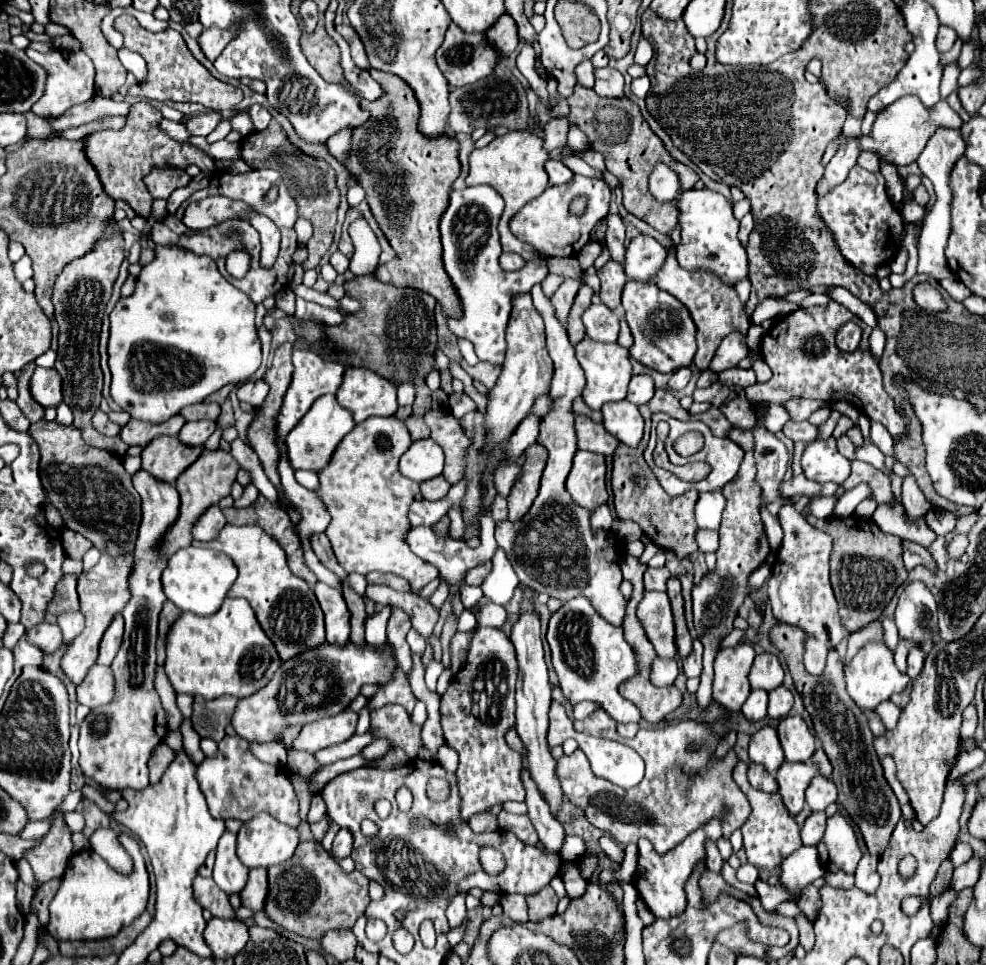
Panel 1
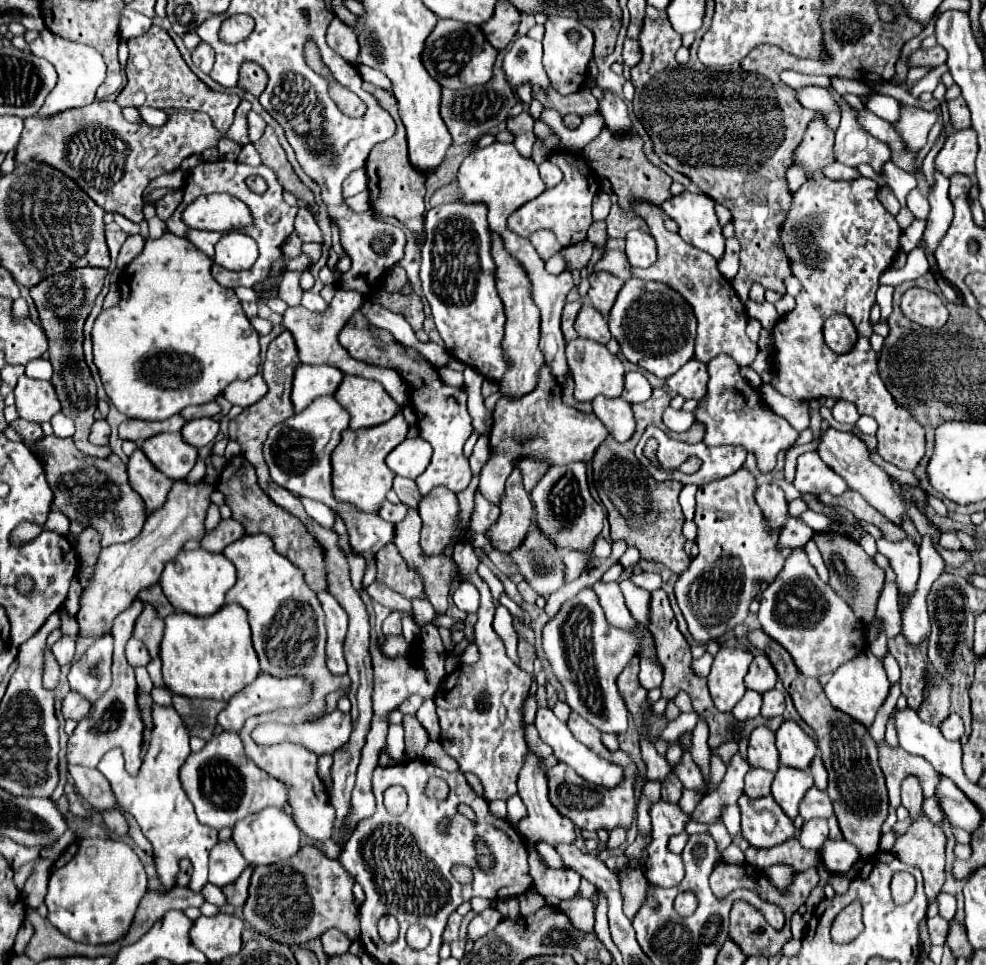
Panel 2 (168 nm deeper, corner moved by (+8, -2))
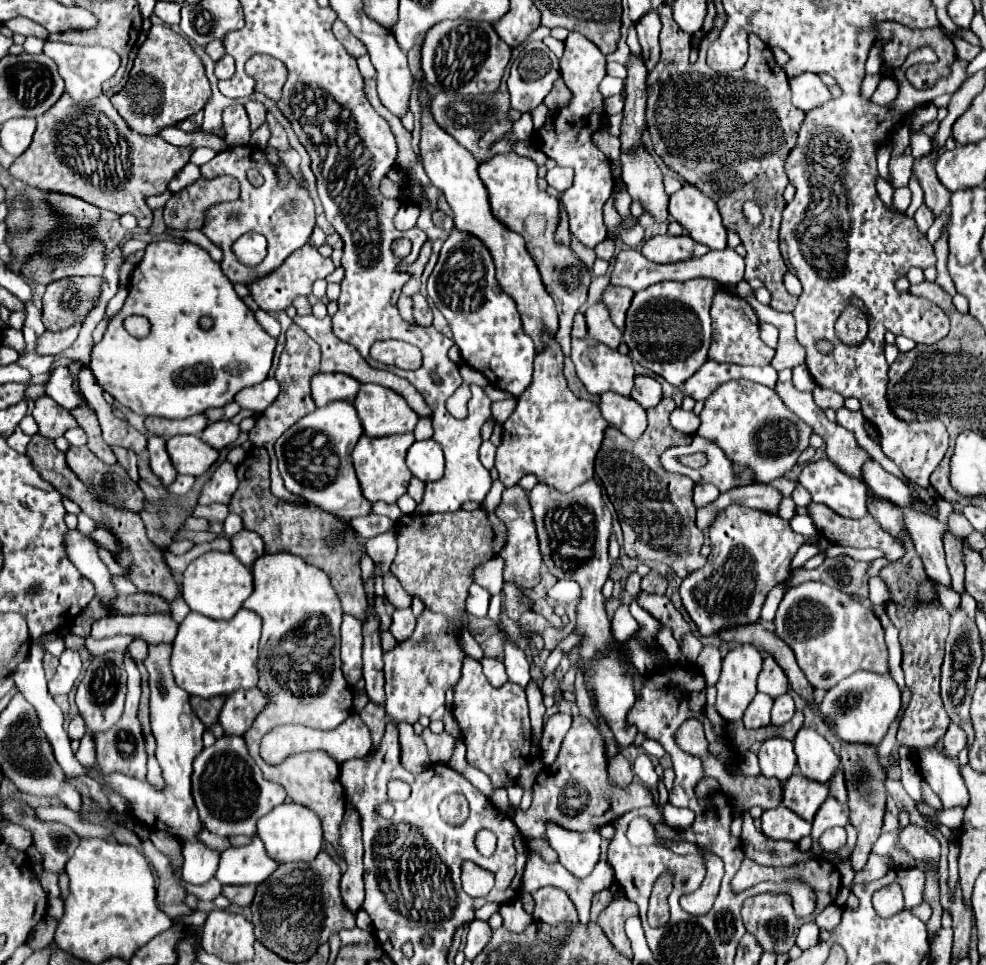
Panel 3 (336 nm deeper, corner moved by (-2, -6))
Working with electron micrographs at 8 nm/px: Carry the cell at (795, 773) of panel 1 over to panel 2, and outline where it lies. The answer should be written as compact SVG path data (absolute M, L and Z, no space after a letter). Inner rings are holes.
M780 766L772 782L772 796L780 804L784 814L794 820L798 816L798 804L802 796L812 788L812 784L814 782L810 770Z

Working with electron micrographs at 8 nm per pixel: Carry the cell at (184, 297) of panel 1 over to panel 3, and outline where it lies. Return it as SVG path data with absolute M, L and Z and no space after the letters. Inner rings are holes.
M162 240L148 244L142 262L136 266L130 278L128 298L122 310L114 318L110 318L104 338L92 348L90 370L106 392L110 392L122 406L130 408L136 414L160 418L188 418L214 406L226 406L242 388L266 380L272 366L274 348L276 338L272 338L256 322L254 312L234 292L232 282L206 250L190 242ZM134 314L146 316L150 320L148 336L134 338L126 332L122 322L124 318ZM202 316L210 316L214 320L212 330L202 330L198 326L198 320Z

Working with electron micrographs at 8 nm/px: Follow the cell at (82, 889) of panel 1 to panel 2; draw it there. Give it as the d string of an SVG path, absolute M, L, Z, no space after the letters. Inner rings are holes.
M76 838L52 866L46 894L48 920L70 940L110 944L126 934L144 894L146 872L140 858L126 842Z

